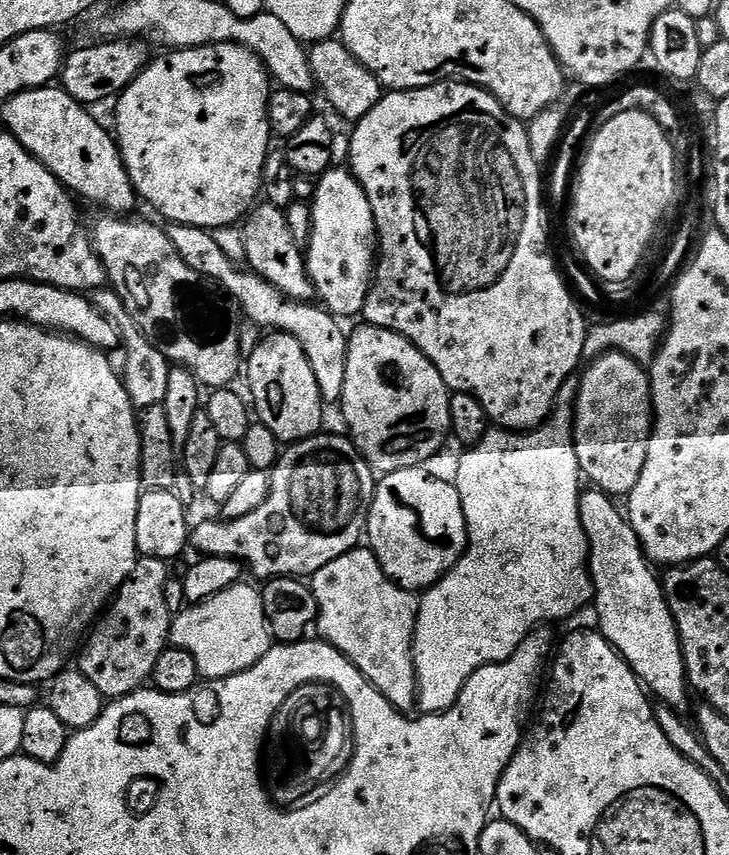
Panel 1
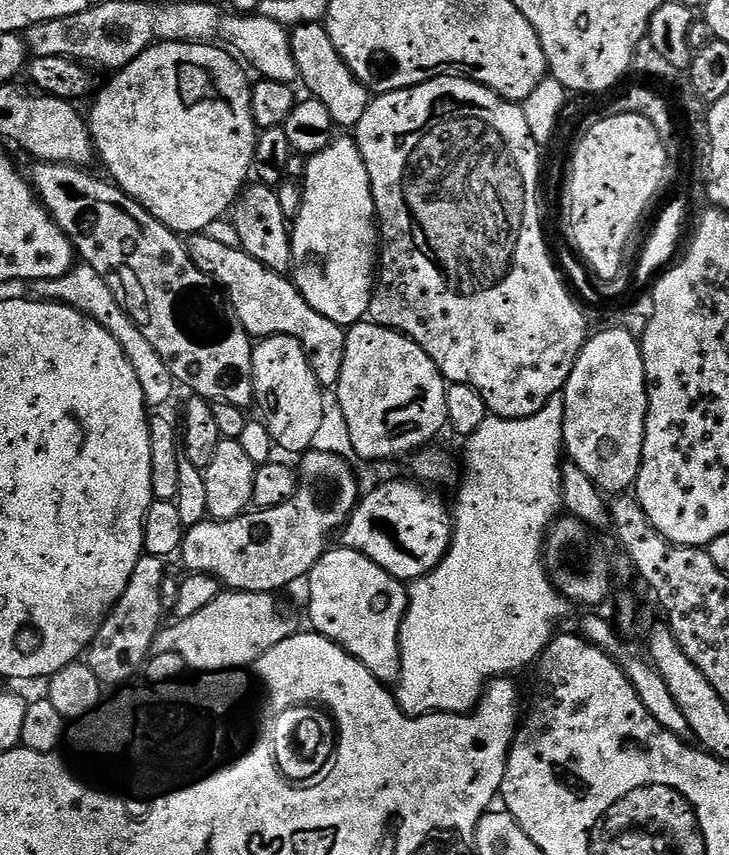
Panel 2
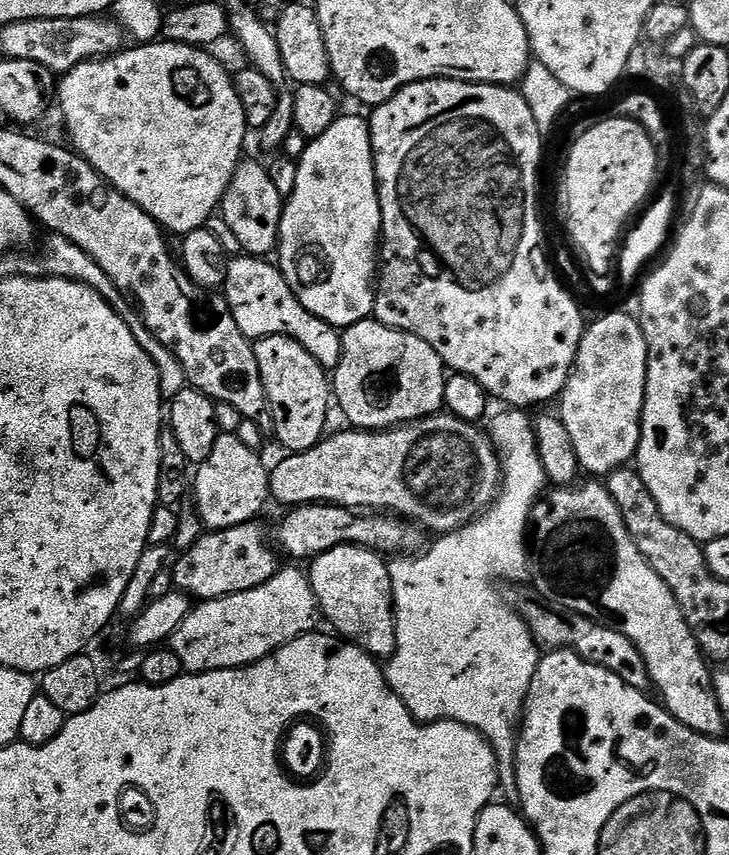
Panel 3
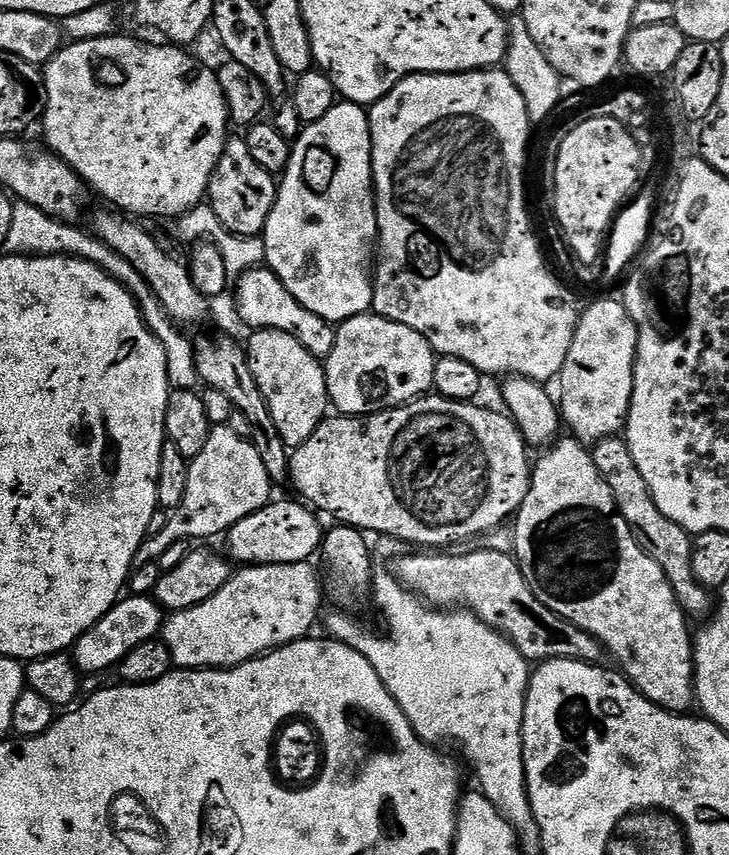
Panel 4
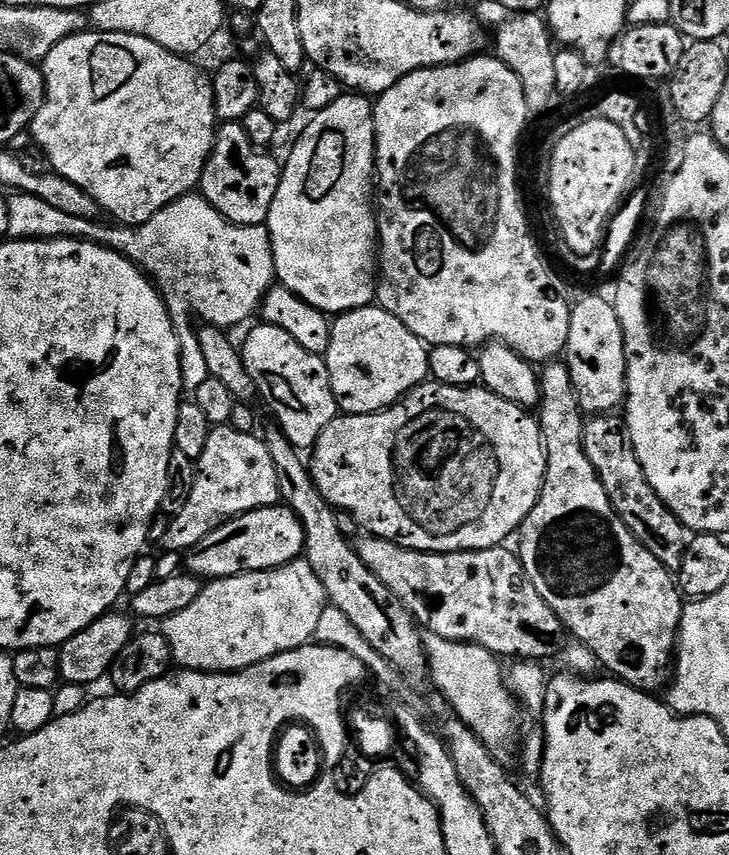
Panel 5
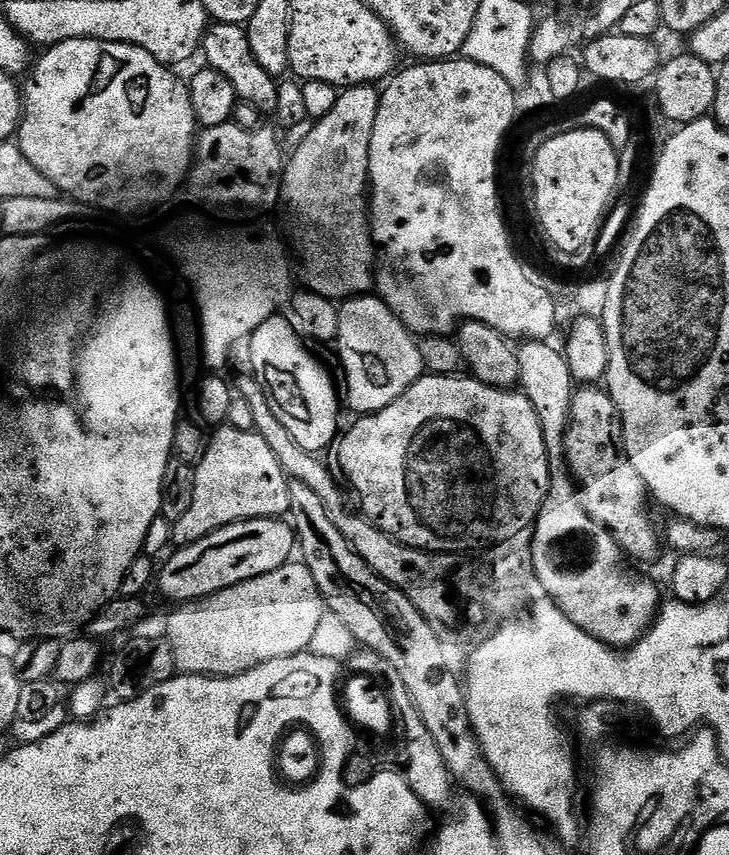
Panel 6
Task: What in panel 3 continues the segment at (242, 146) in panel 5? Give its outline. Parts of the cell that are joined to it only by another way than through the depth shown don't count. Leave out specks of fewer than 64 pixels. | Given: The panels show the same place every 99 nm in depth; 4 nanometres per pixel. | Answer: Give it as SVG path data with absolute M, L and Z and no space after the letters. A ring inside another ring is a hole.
M241 159L240 165L230 178L230 186L220 200L219 215L224 215L224 224L228 232L241 244L249 256L268 258L277 251L280 238L280 219L284 213L286 200L278 194L277 187L271 181L267 167L256 160Z

